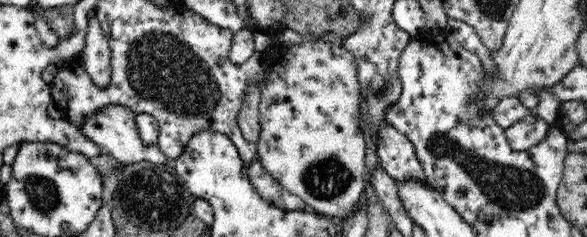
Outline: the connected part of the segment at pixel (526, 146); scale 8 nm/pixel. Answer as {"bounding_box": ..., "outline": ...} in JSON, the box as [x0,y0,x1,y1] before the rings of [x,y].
{"bounding_box":[505,113,552,151],"outline":[[[529,113],[505,129],[505,135],[514,151],[526,151],[540,144],[550,127],[552,125],[545,122],[538,114]]]}

